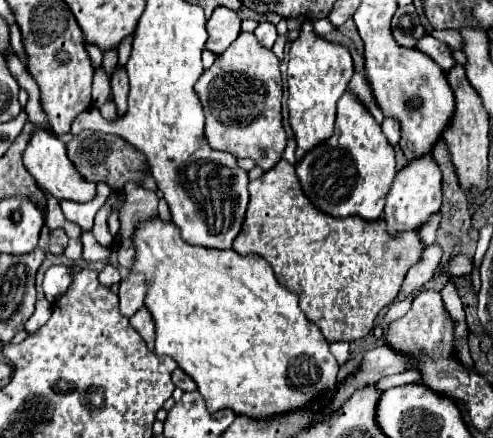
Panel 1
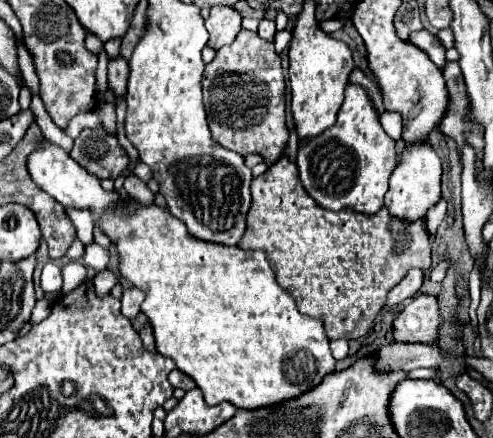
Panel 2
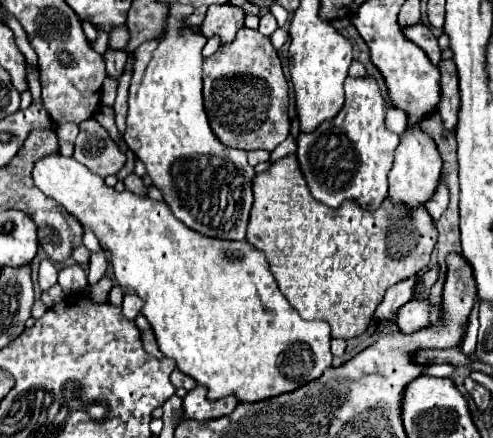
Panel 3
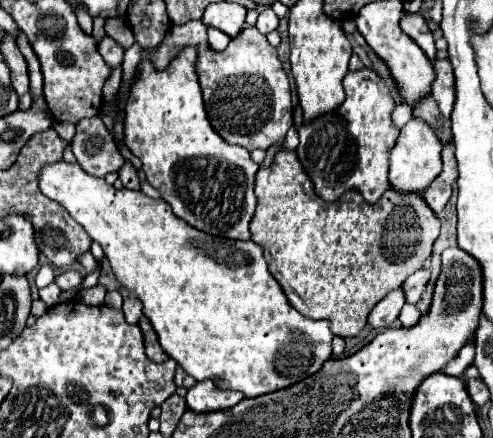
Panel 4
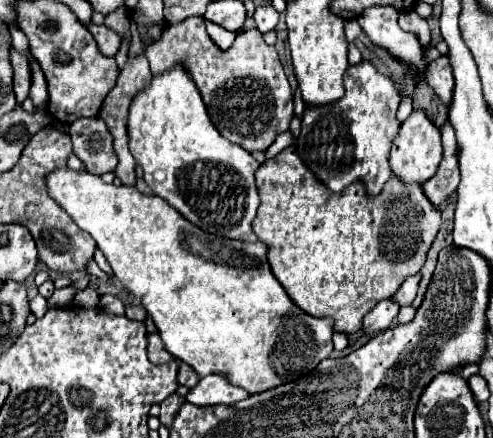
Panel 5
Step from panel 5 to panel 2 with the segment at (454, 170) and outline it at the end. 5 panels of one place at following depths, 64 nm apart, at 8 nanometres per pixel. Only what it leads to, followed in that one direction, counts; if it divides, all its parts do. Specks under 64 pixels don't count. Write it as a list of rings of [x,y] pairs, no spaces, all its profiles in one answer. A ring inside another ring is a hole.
[[[440,198],[440,202],[438,202],[436,206],[432,206],[432,208],[428,210],[428,214],[426,214],[426,228],[430,230],[432,236],[436,234],[436,228],[438,228],[438,224],[442,222],[444,214],[446,214],[446,200]]]

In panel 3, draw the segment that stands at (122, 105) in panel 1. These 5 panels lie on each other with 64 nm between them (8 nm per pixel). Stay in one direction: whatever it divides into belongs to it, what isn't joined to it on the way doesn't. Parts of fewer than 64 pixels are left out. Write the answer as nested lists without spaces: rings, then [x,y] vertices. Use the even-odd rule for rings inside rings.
[[[106,48],[106,54],[104,54],[104,62],[106,62],[106,70],[110,76],[118,78],[124,70],[124,64],[126,64],[126,58],[128,54],[122,52],[122,50],[114,50],[114,48]]]

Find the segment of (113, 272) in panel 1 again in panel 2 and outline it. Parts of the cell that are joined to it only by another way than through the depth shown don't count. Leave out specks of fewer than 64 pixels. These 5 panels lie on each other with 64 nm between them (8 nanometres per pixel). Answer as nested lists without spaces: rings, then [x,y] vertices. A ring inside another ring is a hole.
[[[104,270],[102,274],[98,274],[98,276],[94,278],[96,294],[98,294],[98,296],[106,296],[106,294],[110,294],[110,290],[112,290],[112,286],[114,286],[116,282],[118,282],[118,278],[116,278],[112,272]]]

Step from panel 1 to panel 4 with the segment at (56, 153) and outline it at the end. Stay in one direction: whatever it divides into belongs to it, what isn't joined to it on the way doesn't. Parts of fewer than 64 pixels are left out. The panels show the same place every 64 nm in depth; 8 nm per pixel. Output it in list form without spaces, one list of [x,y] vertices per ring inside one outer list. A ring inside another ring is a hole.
[[[56,162],[52,166],[42,168],[40,172],[40,188],[42,194],[46,194],[48,198],[52,198],[54,202],[58,202],[60,206],[64,206],[68,210],[68,214],[90,234],[90,238],[94,242],[98,242],[104,250],[104,256],[110,262],[110,268],[114,272],[114,276],[118,278],[118,282],[132,290],[140,302],[144,304],[144,314],[150,318],[158,340],[164,348],[164,352],[174,358],[188,374],[192,374],[196,380],[206,380],[206,378],[214,378],[218,382],[220,388],[232,388],[232,390],[240,390],[244,392],[246,398],[254,398],[260,394],[268,394],[272,390],[280,390],[280,388],[288,388],[290,384],[296,384],[300,380],[304,380],[306,376],[314,374],[320,370],[320,366],[332,356],[332,330],[330,330],[330,322],[328,320],[310,320],[306,316],[302,316],[288,300],[284,290],[280,288],[280,284],[274,280],[274,276],[268,270],[268,264],[262,256],[262,246],[258,246],[256,242],[248,240],[248,242],[240,242],[240,240],[224,240],[224,238],[216,238],[216,236],[208,236],[196,228],[192,228],[190,224],[186,224],[182,218],[178,218],[170,204],[164,202],[162,198],[148,198],[146,194],[142,194],[140,190],[116,190],[114,186],[106,184],[104,178],[96,178],[90,176],[88,172],[84,172],[78,164],[68,164],[68,162]]]

